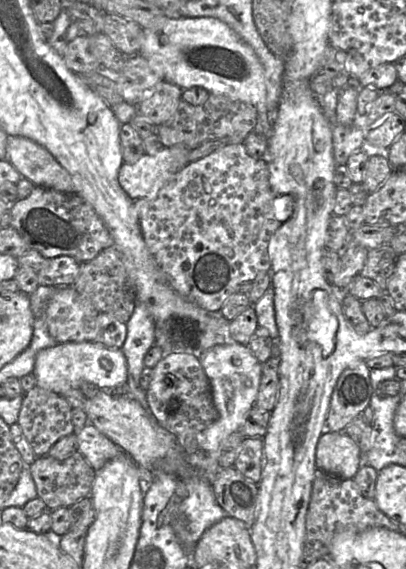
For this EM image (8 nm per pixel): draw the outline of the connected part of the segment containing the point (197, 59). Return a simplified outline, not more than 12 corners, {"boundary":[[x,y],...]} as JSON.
{"boundary":[[161,16],[143,56],[163,81],[251,104],[272,134],[264,68],[226,23]]}

